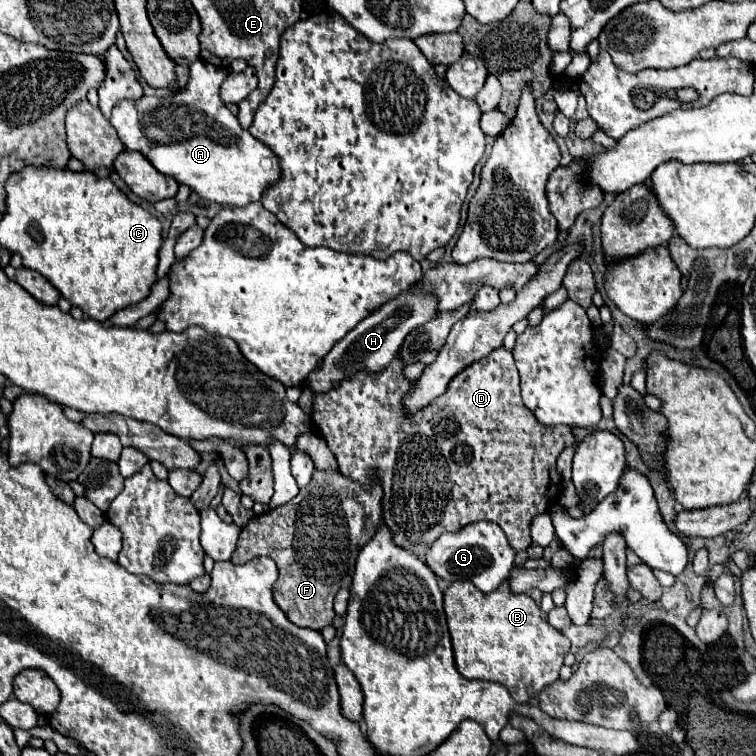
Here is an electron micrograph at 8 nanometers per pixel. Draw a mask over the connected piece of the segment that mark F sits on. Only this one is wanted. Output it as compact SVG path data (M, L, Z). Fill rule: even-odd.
M314 470L312 482L298 492L298 496L288 504L282 504L278 508L268 510L266 514L254 516L240 532L236 552L232 554L234 564L248 562L254 556L270 556L280 570L280 576L274 584L274 600L282 608L282 612L288 616L290 622L296 626L322 630L324 626L330 626L334 620L334 608L332 600L334 594L340 588L348 588L354 574L354 564L358 558L360 548L374 536L376 524L382 522L382 486L376 480L370 488L360 486L358 482L342 476L342 472L330 472L330 470ZM316 488L326 488L328 494L314 494Z

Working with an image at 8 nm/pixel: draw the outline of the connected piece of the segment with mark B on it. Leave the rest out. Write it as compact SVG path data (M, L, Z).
M454 582L444 592L444 610L456 666L464 678L500 682L519 704L527 703L534 690L558 680L570 640L546 622L528 594L512 594L506 582L490 594L480 592L472 582Z

